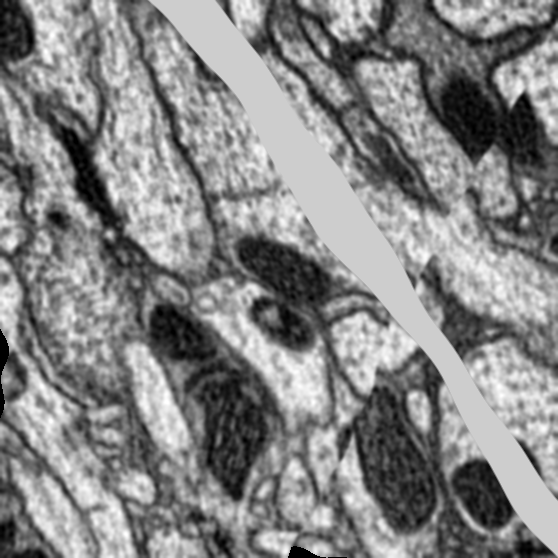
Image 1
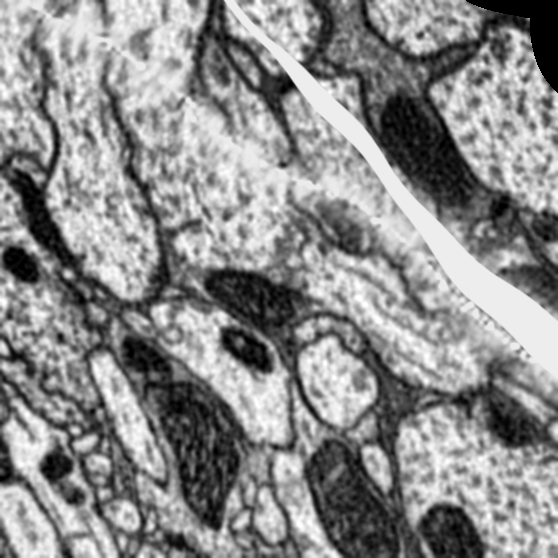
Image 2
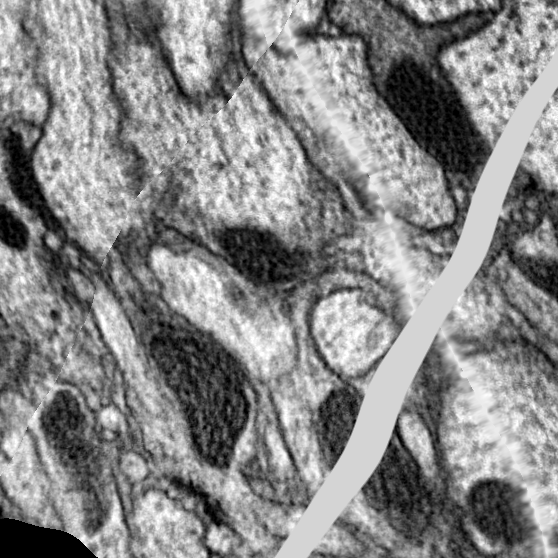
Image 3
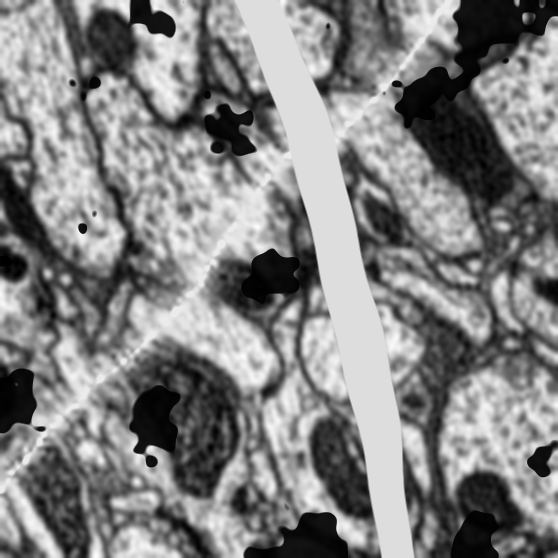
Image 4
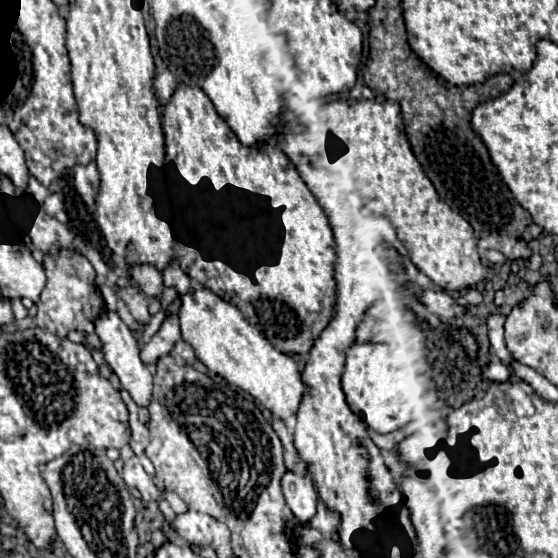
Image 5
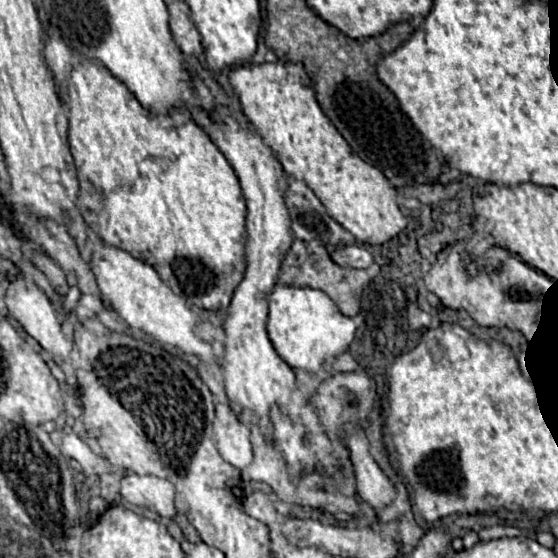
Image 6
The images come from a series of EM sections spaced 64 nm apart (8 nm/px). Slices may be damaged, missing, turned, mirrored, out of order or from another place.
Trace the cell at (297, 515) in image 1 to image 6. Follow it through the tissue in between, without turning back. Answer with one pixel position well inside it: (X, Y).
(230, 437)

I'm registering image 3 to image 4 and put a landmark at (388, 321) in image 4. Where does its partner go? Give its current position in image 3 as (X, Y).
(365, 307)

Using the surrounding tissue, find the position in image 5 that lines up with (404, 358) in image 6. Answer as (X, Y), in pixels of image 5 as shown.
(469, 407)

